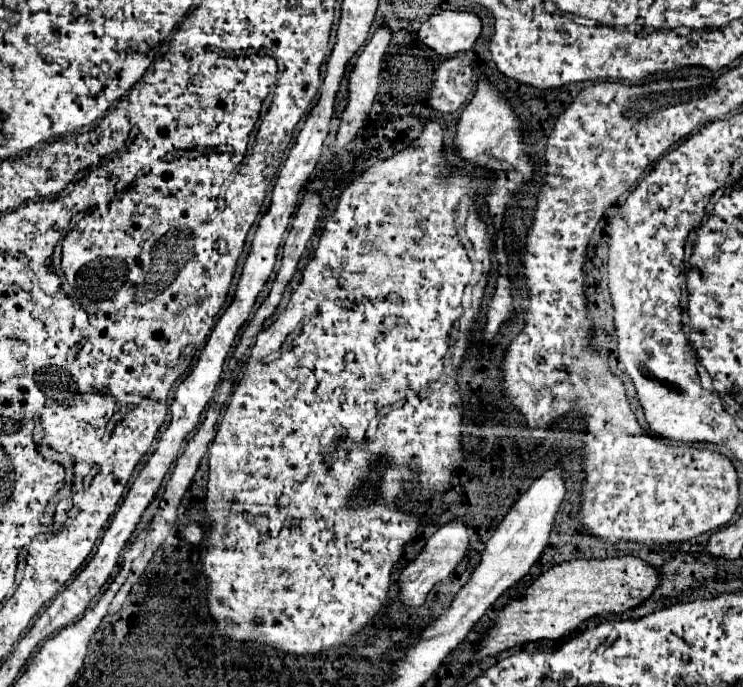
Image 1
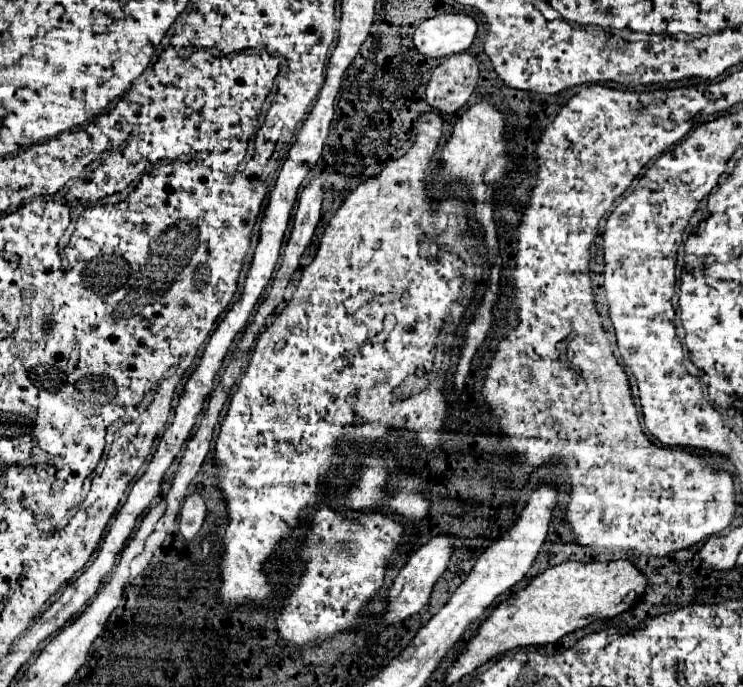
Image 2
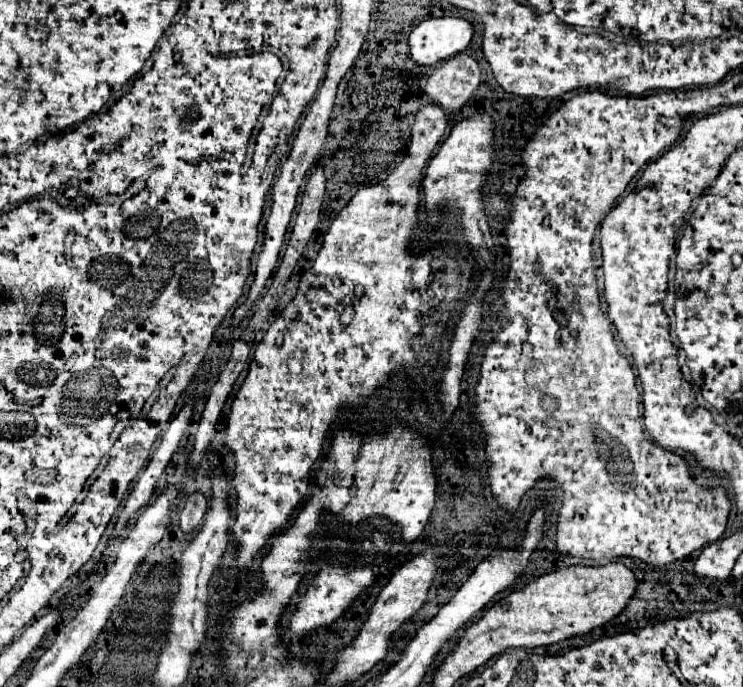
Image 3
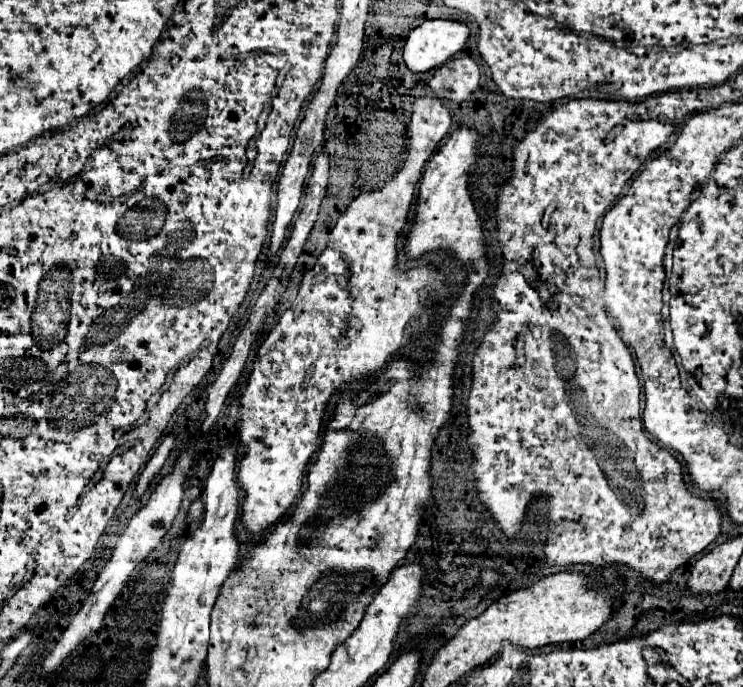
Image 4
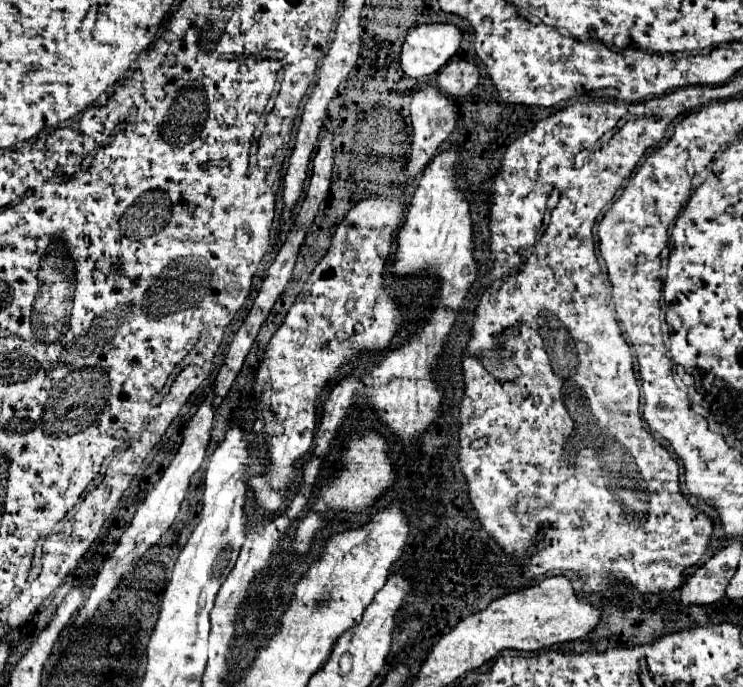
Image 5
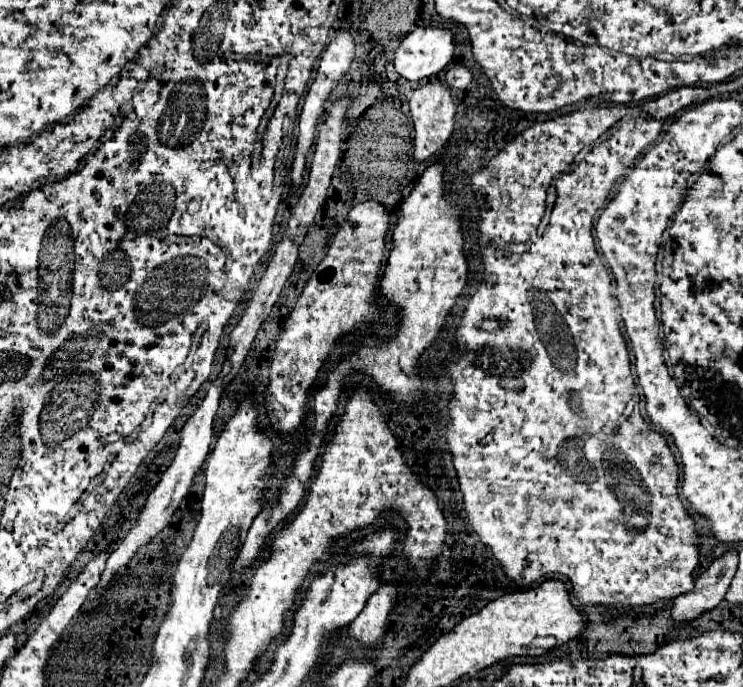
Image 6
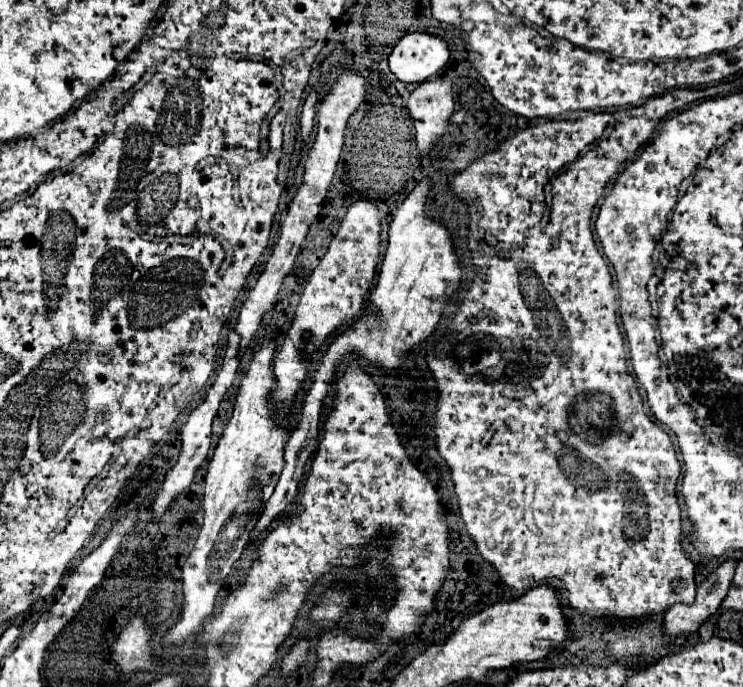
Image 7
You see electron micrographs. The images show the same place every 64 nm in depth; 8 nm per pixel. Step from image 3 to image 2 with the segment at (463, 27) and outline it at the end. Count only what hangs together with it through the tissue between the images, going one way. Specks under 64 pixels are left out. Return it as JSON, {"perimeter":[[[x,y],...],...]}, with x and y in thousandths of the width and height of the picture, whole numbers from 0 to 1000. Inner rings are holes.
{"perimeter":[[[590,20],[557,44],[557,67],[576,84],[598,84],[627,76],[641,52],[641,32],[630,20]]]}

